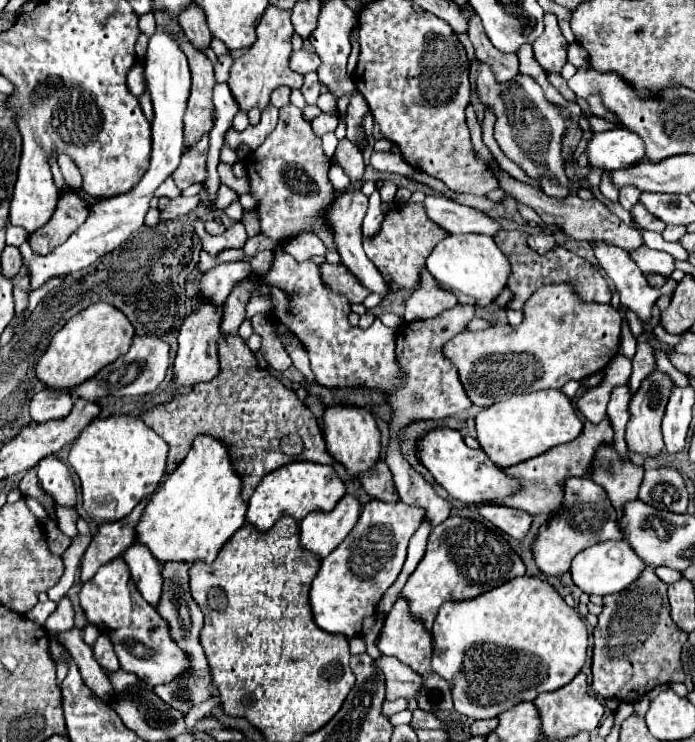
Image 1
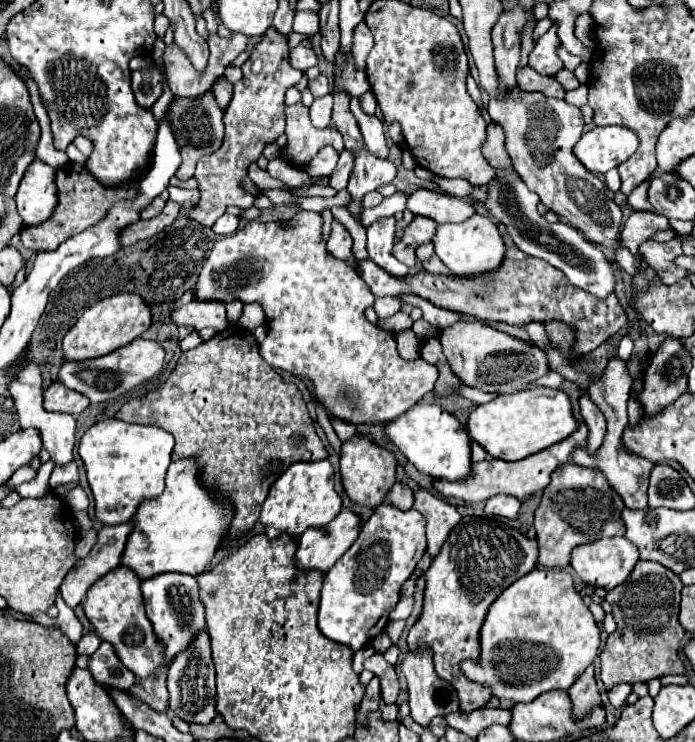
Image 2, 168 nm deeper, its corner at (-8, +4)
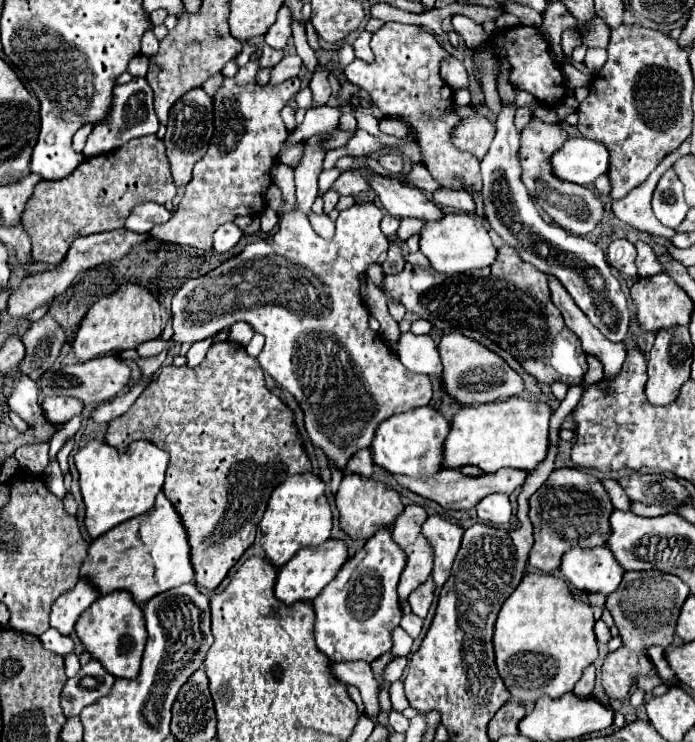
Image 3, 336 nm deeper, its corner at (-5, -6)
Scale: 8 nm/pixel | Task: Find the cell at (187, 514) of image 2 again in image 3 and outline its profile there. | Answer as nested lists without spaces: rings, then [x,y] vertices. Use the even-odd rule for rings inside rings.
[[[163,492],[157,494],[155,506],[145,514],[113,528],[89,544],[87,558],[81,562],[79,576],[85,578],[101,596],[115,590],[127,590],[137,604],[193,580],[189,560],[189,542],[177,510]]]

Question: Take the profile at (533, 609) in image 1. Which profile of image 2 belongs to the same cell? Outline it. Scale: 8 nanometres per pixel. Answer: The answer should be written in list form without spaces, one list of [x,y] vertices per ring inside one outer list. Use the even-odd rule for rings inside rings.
[[[534,568],[530,574],[518,578],[514,584],[510,584],[488,608],[488,614],[482,622],[482,628],[480,628],[480,658],[474,662],[474,660],[462,660],[460,662],[460,670],[464,672],[466,678],[470,678],[472,682],[476,684],[482,684],[484,688],[488,688],[492,692],[494,698],[506,698],[506,700],[512,700],[512,702],[532,702],[536,696],[540,696],[542,692],[548,692],[548,690],[568,690],[580,676],[582,672],[594,662],[596,658],[596,652],[598,652],[598,646],[600,646],[600,630],[588,610],[588,606],[582,602],[582,598],[576,594],[574,590],[574,582],[572,582],[572,576],[564,570],[544,570],[544,568]]]

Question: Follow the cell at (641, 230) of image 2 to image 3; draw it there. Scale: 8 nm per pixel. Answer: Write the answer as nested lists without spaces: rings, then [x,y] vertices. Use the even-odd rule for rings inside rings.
[[[615,240],[607,252],[607,264],[625,276],[637,276],[635,268],[637,250],[629,240]]]

